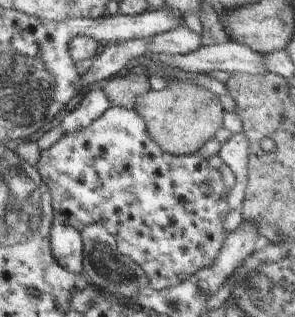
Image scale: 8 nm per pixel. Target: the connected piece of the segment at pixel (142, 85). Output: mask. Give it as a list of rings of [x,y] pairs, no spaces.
[[[142,70],[130,74],[116,75],[104,82],[103,89],[114,107],[134,109],[137,98],[150,91],[148,76]]]

